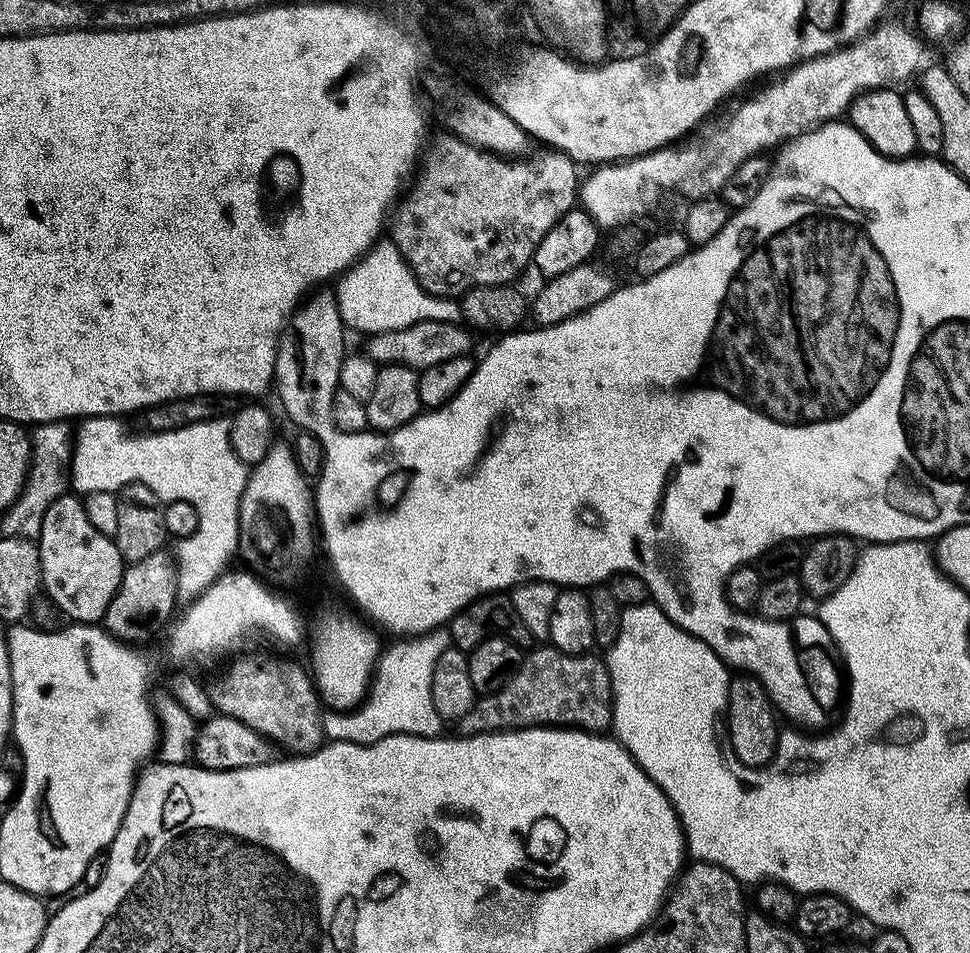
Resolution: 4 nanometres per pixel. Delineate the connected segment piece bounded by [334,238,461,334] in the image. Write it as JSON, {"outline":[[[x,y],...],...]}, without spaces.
{"outline":[[[384,238],[372,245],[347,272],[339,277],[340,285],[334,288],[336,305],[340,316],[344,320],[345,329],[357,328],[363,334],[374,332],[389,332],[390,330],[402,330],[406,326],[414,326],[423,320],[437,320],[438,322],[457,323],[461,319],[460,301],[447,296],[434,296],[425,290],[416,280],[412,267],[405,262],[403,254],[391,239]]]}

